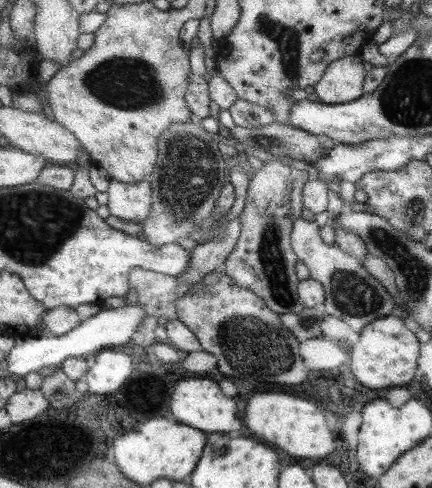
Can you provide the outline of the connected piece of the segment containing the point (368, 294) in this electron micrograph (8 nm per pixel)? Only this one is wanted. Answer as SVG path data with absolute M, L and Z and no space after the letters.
M298 217L291 230L291 246L299 260L307 267L309 277L320 282L325 292L325 301L322 304L323 314L335 316L347 323L353 330L361 330L363 326L392 314L395 300L387 294L382 283L377 282L361 263L352 256L345 254L337 245L327 245L322 241L320 227L313 221Z

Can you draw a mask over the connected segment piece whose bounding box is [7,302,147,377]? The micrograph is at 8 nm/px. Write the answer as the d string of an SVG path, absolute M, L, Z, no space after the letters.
M139 303L125 304L118 309L100 310L96 315L83 320L83 322L63 336L45 334L41 336L19 337L16 345L9 352L7 366L9 373L26 377L33 372L41 372L52 366L62 366L70 358L83 358L86 354L96 355L99 351L112 346L125 346L132 342L133 332L140 326L146 317L146 312Z

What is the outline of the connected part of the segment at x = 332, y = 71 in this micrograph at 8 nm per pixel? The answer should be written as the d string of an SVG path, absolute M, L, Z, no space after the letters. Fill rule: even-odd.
M355 54L330 62L321 81L313 87L313 92L321 103L351 102L363 94L363 78L365 68L358 54Z

